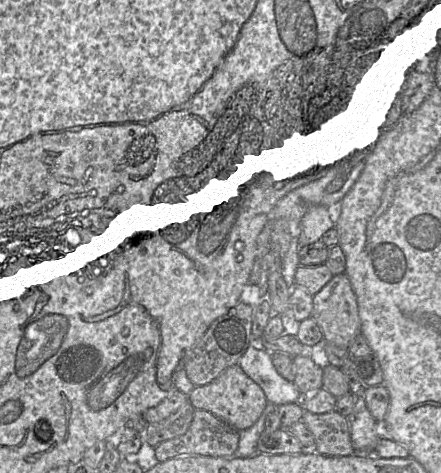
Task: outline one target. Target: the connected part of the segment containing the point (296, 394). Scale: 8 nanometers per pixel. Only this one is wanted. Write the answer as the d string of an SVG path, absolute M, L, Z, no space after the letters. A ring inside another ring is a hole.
M254 339L240 357L238 365L263 390L267 401L274 405L301 402L303 394L293 382L283 378L275 369L271 353Z

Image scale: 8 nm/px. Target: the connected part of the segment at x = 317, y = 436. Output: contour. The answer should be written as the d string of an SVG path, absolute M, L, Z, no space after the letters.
M304 411L301 421L314 436L314 451L327 456L354 453L348 420L337 411L322 414Z

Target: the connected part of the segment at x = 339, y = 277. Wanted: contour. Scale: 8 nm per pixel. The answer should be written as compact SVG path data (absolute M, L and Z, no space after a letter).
M346 273L334 275L313 295L312 317L323 332L323 339L341 348L348 348L351 340L362 333L357 297Z

